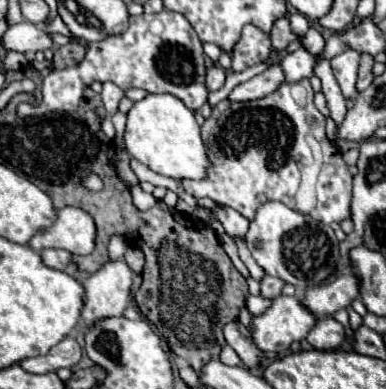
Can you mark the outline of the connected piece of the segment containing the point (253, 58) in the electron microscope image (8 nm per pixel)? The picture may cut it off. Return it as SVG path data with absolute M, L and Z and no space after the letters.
M245 26L241 32L241 38L237 40L237 46L233 46L231 58L233 58L233 72L241 72L249 66L261 64L269 58L273 52L271 36L263 30L257 30L257 26Z

